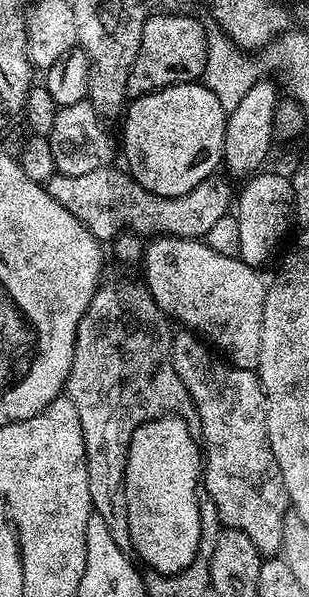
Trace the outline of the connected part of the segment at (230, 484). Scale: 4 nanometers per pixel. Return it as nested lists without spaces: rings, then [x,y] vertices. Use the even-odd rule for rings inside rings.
[[[177,332],[173,335],[173,367],[179,380],[183,380],[201,421],[199,438],[203,443],[203,483],[215,502],[222,527],[247,532],[247,536],[251,536],[251,544],[255,544],[262,556],[280,555],[283,520],[290,513],[291,503],[283,484],[283,472],[279,472],[275,452],[271,452],[269,433],[265,427],[265,393],[261,381],[253,370],[241,370],[222,360],[196,333],[183,333],[185,334]]]

